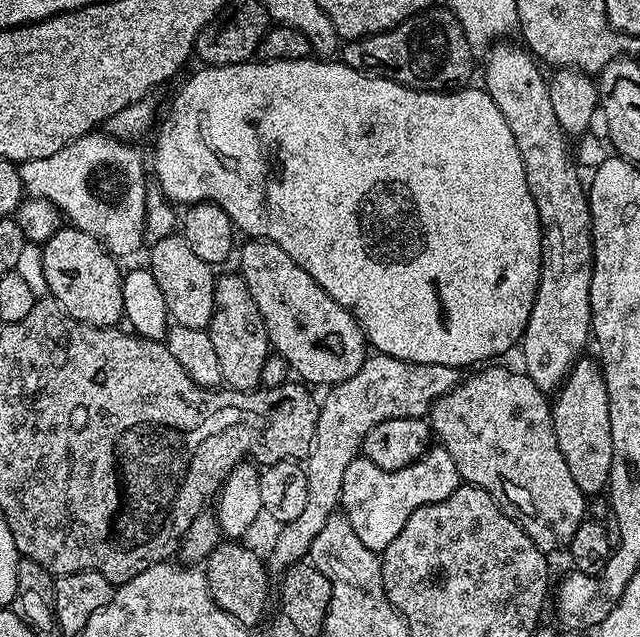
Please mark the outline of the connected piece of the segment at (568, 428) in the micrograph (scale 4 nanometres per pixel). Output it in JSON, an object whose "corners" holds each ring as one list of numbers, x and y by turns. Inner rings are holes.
{"corners":[[588,355,581,356,568,372,568,378,555,390,551,406,558,451,562,451,562,459,566,459,574,483,578,483,586,495,603,494,610,479,614,443,610,439,610,403,599,360,592,358,591,361]]}

